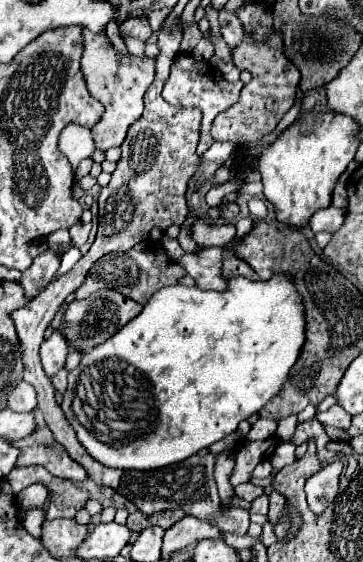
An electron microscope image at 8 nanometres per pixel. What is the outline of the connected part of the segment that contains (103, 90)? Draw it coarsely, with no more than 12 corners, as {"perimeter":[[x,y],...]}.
{"perimeter":[[83,31],[81,71],[105,113],[99,149],[119,147],[143,113],[155,59],[123,57]]}

